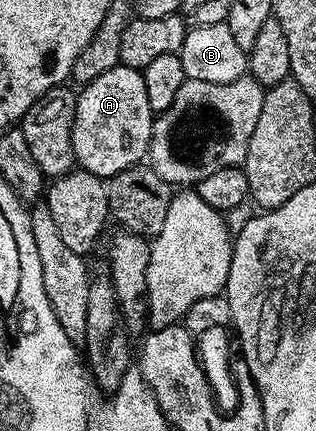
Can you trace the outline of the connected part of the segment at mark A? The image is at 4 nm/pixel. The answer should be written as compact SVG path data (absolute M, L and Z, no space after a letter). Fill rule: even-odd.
M117 64L108 74L100 74L100 78L85 85L77 98L72 146L75 161L85 171L109 178L147 159L156 113L148 106L148 94L144 91L144 78L139 69Z

